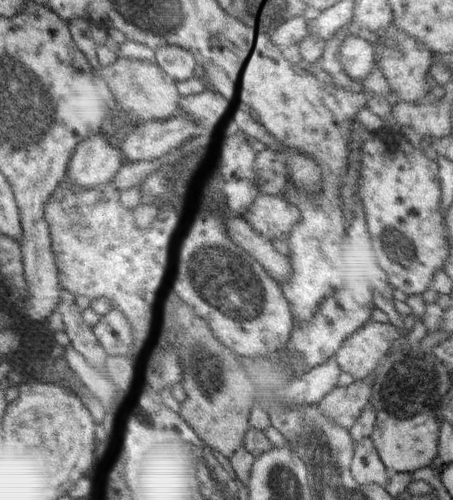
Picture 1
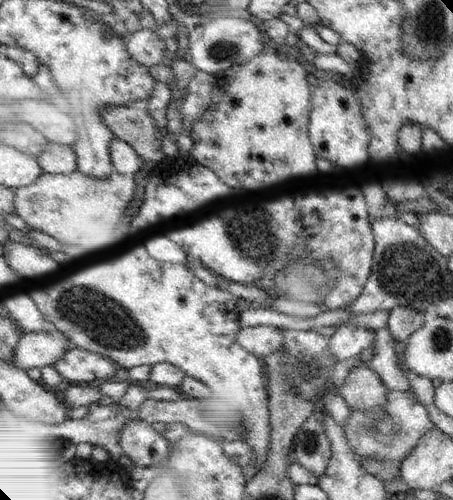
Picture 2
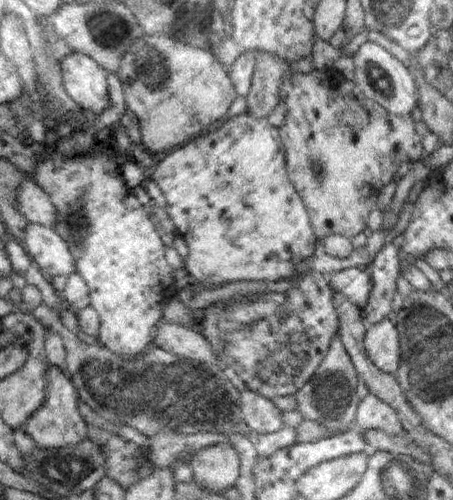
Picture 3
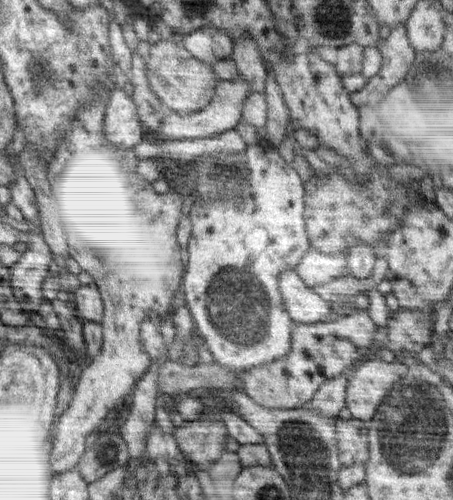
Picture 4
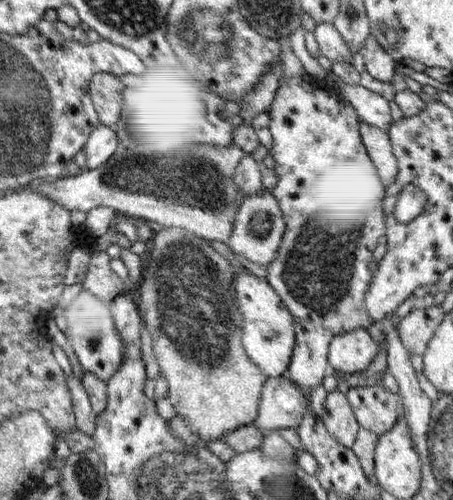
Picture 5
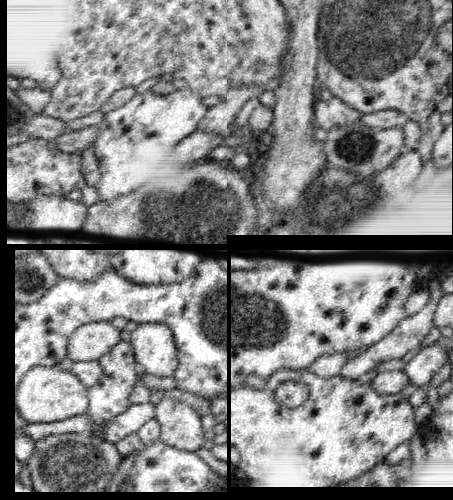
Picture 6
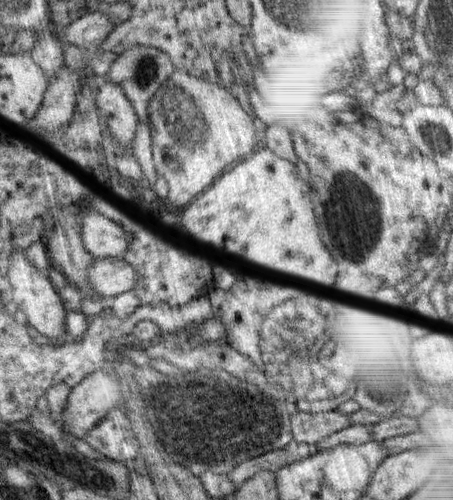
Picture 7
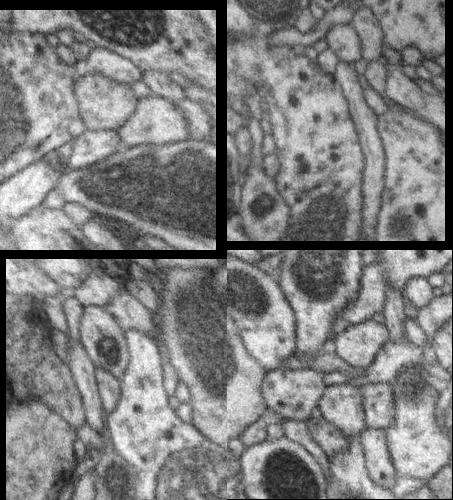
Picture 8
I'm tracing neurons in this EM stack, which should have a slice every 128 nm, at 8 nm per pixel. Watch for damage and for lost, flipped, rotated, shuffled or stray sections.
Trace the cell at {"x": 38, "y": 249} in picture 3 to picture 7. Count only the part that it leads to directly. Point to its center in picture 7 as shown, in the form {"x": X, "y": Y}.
{"x": 112, "y": 278}

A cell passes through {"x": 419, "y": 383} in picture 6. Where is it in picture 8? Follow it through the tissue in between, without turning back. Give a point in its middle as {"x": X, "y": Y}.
{"x": 365, "y": 23}

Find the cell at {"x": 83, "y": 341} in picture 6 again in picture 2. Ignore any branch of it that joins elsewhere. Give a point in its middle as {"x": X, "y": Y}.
{"x": 445, "y": 233}

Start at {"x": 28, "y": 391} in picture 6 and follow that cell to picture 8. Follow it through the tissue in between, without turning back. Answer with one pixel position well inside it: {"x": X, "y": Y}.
{"x": 418, "y": 447}

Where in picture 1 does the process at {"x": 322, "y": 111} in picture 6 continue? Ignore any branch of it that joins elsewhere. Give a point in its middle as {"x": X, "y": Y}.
{"x": 152, "y": 141}

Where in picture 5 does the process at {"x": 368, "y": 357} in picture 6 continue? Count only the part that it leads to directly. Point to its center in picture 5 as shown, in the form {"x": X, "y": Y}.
{"x": 373, "y": 109}

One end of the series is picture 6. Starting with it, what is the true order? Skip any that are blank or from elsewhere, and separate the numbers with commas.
6, 5, 8, 1, 4, 2, 3, 7

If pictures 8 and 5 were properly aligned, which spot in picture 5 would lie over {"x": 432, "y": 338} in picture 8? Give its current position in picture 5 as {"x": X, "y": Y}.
{"x": 424, "y": 348}

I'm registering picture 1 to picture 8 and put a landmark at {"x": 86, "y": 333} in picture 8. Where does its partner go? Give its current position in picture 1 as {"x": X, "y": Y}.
{"x": 100, "y": 338}

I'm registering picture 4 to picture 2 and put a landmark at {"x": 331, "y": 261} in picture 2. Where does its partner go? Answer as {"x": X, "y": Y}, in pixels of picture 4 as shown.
{"x": 269, "y": 372}

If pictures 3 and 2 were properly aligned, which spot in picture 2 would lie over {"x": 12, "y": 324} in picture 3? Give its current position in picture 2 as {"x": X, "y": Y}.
{"x": 133, "y": 436}

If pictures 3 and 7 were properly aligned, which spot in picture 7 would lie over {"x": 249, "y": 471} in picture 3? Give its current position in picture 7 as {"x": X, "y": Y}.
{"x": 289, "y": 483}

